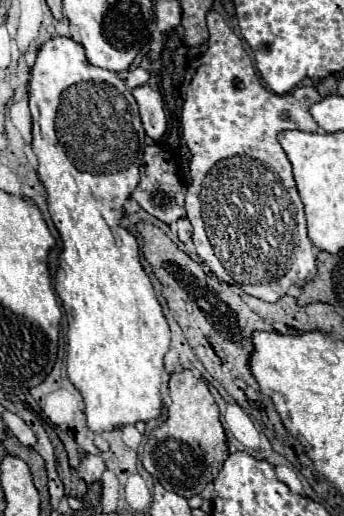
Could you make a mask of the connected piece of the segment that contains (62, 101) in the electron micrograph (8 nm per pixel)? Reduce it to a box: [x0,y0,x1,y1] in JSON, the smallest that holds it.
[29,37,169,433]

